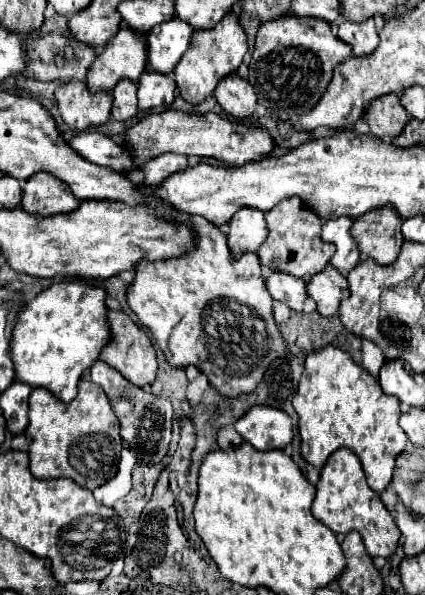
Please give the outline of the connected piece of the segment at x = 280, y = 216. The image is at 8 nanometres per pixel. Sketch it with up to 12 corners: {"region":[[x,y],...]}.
{"region":[[285,199],[265,213],[269,237],[257,251],[273,271],[311,277],[335,245],[323,219]]}

